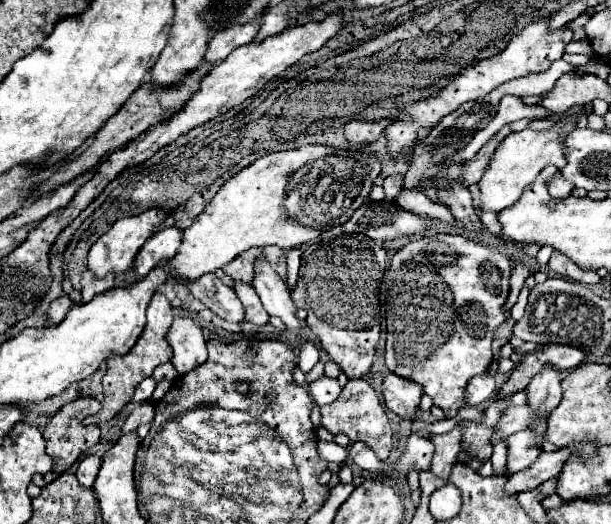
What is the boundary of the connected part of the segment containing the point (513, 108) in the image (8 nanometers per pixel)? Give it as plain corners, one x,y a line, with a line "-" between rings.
505,95
499,103
499,109
497,109
497,115
491,119
491,123
481,129
473,139
471,143
465,145
465,149
461,153
457,153
457,159
459,161
469,161
475,157
475,153
503,127
503,125
509,125
513,121
519,121
519,119
537,119
537,117
545,117
549,115
549,111
545,111
543,107
539,105
523,105
519,97
513,97
513,95

